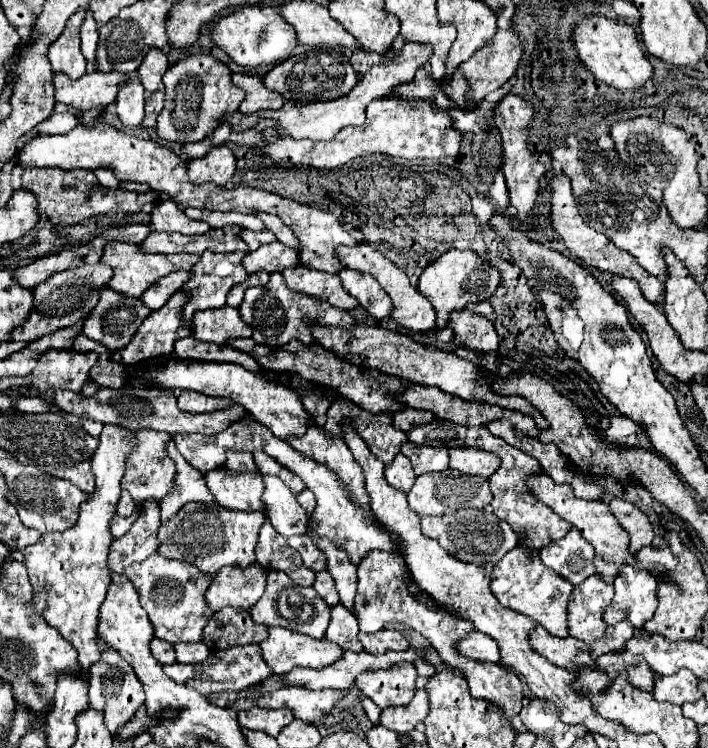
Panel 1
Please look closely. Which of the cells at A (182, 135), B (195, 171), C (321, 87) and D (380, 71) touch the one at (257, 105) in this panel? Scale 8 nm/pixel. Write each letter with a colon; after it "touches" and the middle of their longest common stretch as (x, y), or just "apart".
A: touches (240, 103)
B: apart
C: touches (274, 91)
D: touches (260, 111)

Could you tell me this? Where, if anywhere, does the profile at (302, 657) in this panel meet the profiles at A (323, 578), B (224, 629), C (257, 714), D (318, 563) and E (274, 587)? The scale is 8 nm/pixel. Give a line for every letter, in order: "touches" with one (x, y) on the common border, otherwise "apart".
A: apart
B: touches (266, 638)
C: apart
D: apart
E: touches (296, 631)

